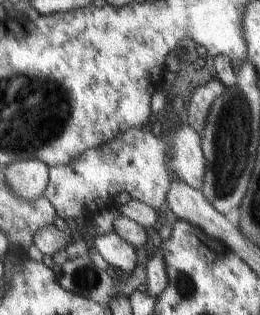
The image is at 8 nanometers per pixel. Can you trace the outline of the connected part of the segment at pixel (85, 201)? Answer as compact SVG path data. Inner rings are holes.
M179 123L171 134L163 132L161 136L143 128L131 128L122 131L121 137L113 141L85 150L69 164L49 167L43 197L49 200L61 218L72 221L84 214L104 211L106 206L112 205L118 193L123 192L158 211L168 197L173 178L179 178L191 188L201 191L206 167L201 137L189 124Z

